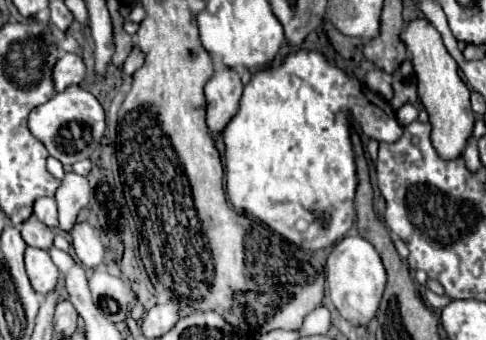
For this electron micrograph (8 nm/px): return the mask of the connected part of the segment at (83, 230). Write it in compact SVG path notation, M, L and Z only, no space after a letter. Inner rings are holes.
M75 223L71 229L71 241L81 263L85 263L87 267L97 267L103 263L105 247L91 223Z

